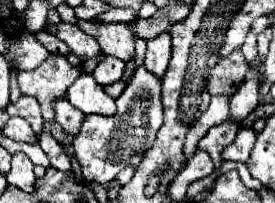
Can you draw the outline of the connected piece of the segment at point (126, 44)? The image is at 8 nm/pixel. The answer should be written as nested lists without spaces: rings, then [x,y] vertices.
[[[77,20],[77,26],[85,34],[93,36],[99,42],[103,54],[121,58],[125,62],[131,56],[135,56],[135,44],[133,44],[135,38],[129,32],[127,24],[121,24],[121,22],[105,24],[105,22],[93,22],[93,20]]]

